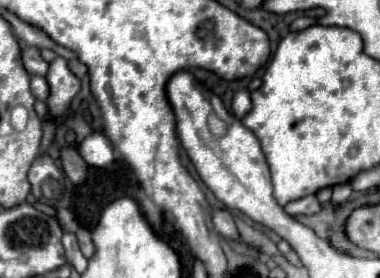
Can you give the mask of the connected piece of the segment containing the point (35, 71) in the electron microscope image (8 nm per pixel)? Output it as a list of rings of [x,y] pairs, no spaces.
[[[25,47],[21,57],[23,57],[23,65],[25,65],[27,73],[31,73],[31,75],[45,75],[47,73],[49,63],[41,59],[41,55],[35,47]]]

